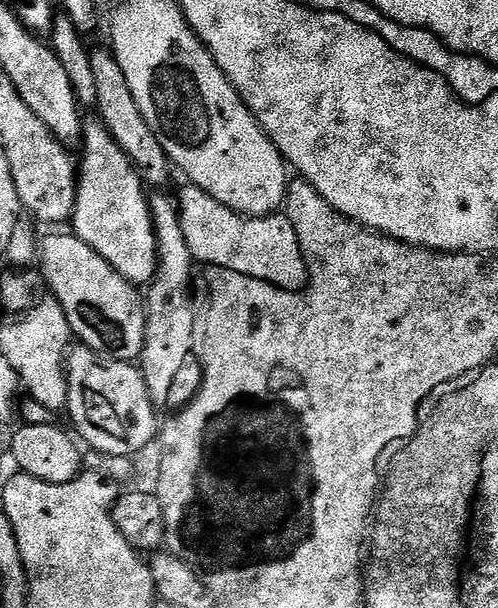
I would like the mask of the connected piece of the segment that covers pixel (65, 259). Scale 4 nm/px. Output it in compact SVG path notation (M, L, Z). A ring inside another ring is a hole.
M75 234L67 235L48 236L45 240L39 241L38 265L40 264L39 271L42 273L43 283L45 280L52 287L51 295L62 306L73 337L83 347L119 360L135 361L144 348L148 321L146 300L141 289L126 278L122 278L122 274L118 274L118 270L114 270L114 266L110 266L106 258L102 258L93 248L86 246L86 242L79 240Z

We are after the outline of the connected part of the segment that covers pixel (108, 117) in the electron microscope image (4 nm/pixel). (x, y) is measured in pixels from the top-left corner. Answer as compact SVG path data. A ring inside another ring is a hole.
M93 47L89 51L89 56L90 67L94 70L94 82L98 89L94 108L95 111L100 111L97 112L99 120L107 126L114 142L118 142L120 149L130 158L145 185L149 189L163 189L172 172L174 173L174 168L166 150L162 150L162 142L158 142L158 134L154 134L150 122L142 118L142 110L138 110L138 102L134 102L134 94L130 90L130 85L126 83L126 73L122 66L118 66L111 47Z

